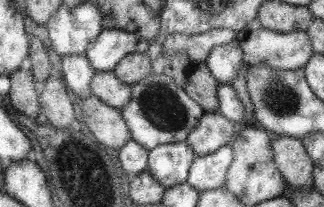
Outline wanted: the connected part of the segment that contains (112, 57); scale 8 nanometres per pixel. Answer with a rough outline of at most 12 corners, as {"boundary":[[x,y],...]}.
{"boundary":[[102,29],[84,55],[97,72],[113,72],[149,42],[135,33]]}

